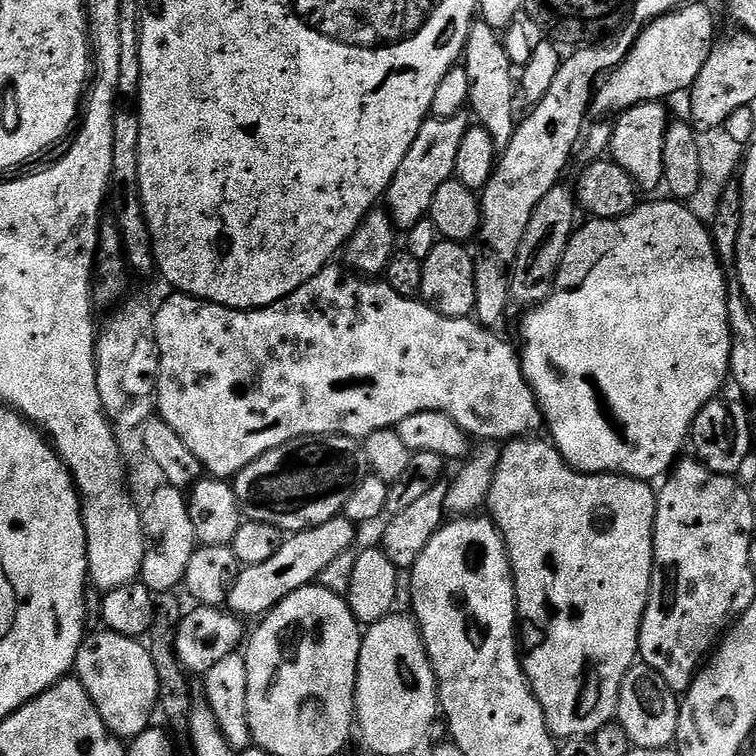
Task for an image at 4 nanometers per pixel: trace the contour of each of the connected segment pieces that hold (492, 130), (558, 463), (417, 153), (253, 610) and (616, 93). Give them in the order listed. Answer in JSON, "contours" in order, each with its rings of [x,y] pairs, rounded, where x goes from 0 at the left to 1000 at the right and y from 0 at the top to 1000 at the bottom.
{"contours":[[[[639,24],[631,25],[622,34],[622,45],[611,75],[611,89],[616,93],[616,103],[622,103],[619,143],[628,163],[640,169],[652,184],[652,193],[657,198],[675,193],[675,183],[680,183],[685,163],[685,152],[683,153],[685,111],[680,101],[677,106],[680,86],[675,82],[675,71],[669,71],[663,44],[648,36]]],[[[679,579],[661,594],[659,622],[653,627],[653,643],[648,643],[644,681],[661,702],[667,714],[667,725],[672,730],[672,742],[677,750],[677,769],[683,782],[683,807],[689,821],[693,820],[704,831],[710,831],[720,840],[720,848],[710,857],[704,857],[690,873],[693,894],[717,934],[720,954],[731,975],[742,980],[765,979],[787,975],[796,960],[811,956],[815,935],[820,927],[820,909],[828,892],[843,877],[847,866],[847,829],[852,808],[857,800],[857,787],[862,779],[862,750],[865,749],[865,690],[868,689],[868,651],[856,635],[840,635],[837,630],[816,630],[813,627],[779,627],[763,624],[741,604],[741,598],[724,581]]],[[[614,151],[601,156],[571,153],[562,159],[558,172],[553,172],[548,193],[542,193],[537,209],[532,209],[532,220],[526,220],[526,230],[521,230],[511,255],[511,279],[525,303],[538,304],[562,291],[570,282],[579,246],[602,234],[607,193],[622,168],[622,159],[618,157],[620,159],[620,155]]],[[[454,680],[437,690],[385,705],[368,722],[368,733],[361,733],[353,743],[341,743],[341,749],[319,750],[299,795],[300,808],[319,817],[348,817],[360,803],[373,796],[373,791],[389,786],[389,780],[399,780],[405,774],[422,769],[431,749],[470,721],[471,705],[472,694],[462,690]]],[[[921,3],[851,33],[827,79],[792,107],[782,147],[815,151],[845,138],[882,134],[882,127],[894,127],[898,122],[909,123],[929,87],[934,87],[934,77],[939,77],[946,48],[947,26],[940,13]]]]}

